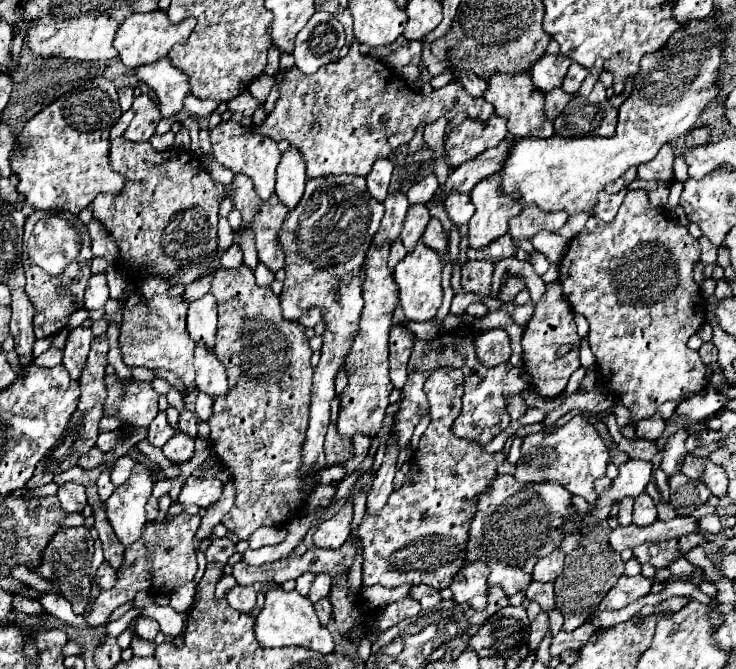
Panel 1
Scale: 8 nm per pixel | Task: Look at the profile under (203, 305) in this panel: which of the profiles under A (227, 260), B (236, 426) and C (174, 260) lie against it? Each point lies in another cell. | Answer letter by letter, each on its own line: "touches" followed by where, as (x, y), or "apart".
A: apart
B: touches (216, 319)
C: apart

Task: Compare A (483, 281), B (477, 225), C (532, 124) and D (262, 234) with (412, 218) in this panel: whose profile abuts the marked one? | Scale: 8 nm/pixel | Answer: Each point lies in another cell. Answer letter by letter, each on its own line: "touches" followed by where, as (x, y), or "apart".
A: apart
B: apart
C: apart
D: apart

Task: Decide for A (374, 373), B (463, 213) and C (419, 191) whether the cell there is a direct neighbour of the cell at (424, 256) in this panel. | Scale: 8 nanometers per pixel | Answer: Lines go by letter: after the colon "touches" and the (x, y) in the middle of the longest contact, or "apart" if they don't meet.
A: touches (396, 286)
B: apart
C: apart

